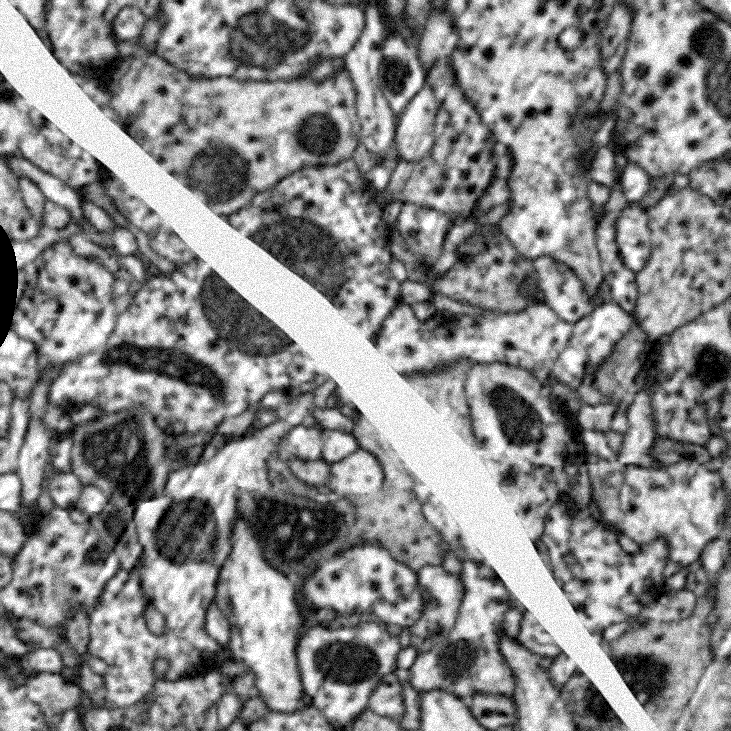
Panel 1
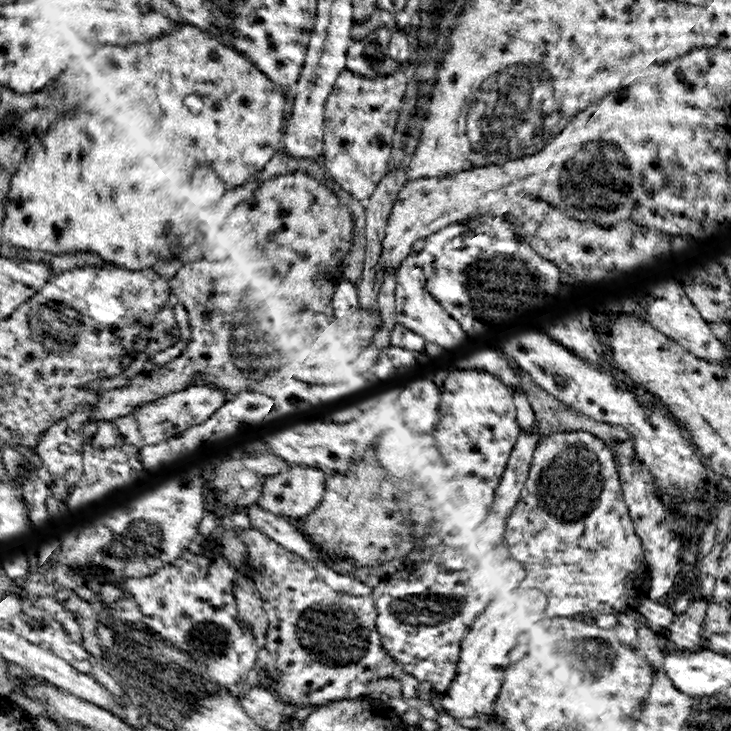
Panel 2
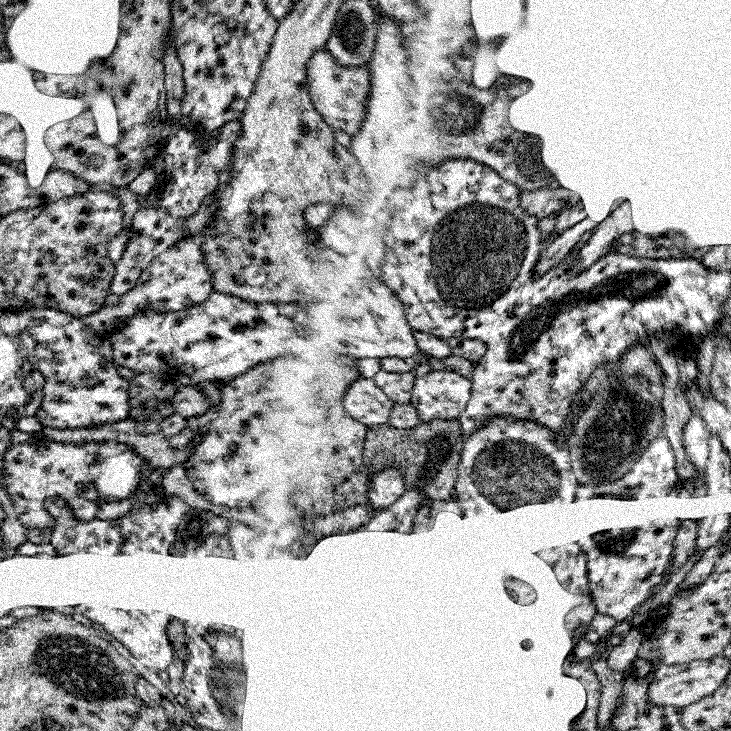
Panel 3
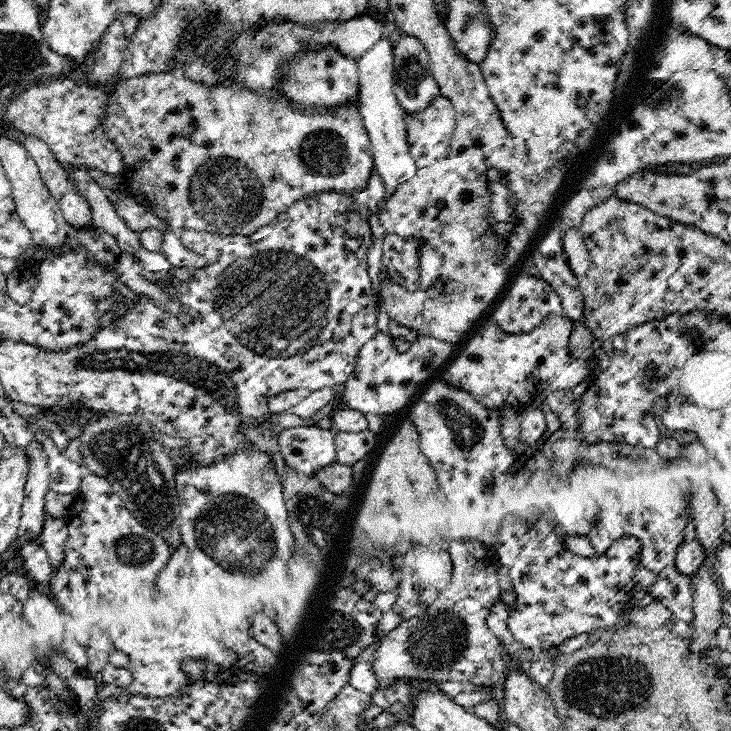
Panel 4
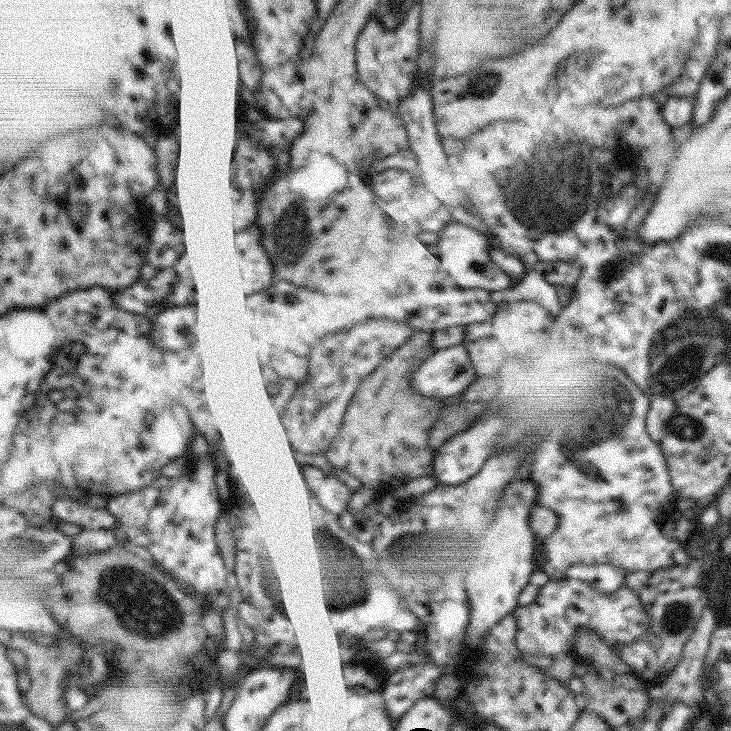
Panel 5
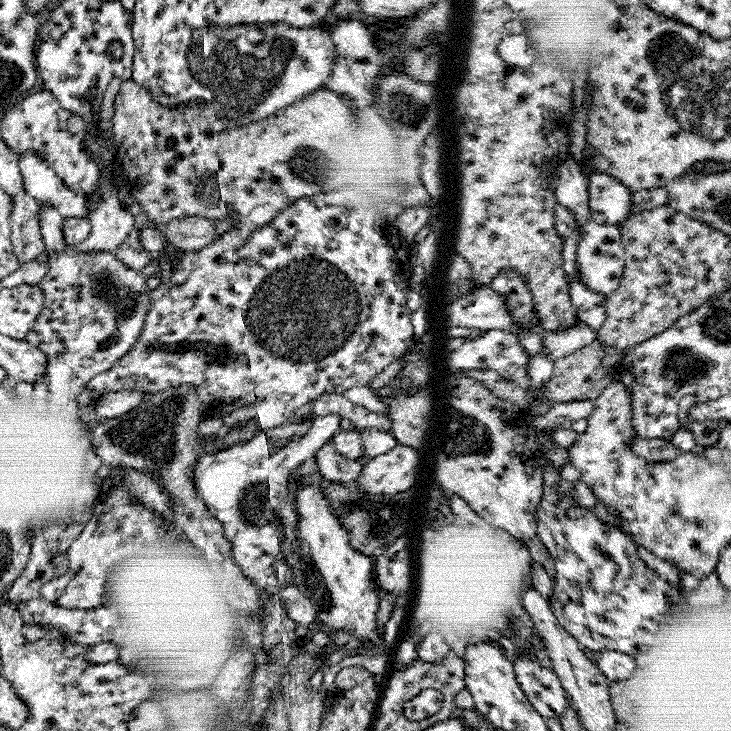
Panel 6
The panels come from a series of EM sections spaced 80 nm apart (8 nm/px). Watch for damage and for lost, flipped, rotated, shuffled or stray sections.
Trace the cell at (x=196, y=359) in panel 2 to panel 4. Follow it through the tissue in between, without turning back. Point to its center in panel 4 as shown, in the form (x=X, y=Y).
(x=443, y=202)

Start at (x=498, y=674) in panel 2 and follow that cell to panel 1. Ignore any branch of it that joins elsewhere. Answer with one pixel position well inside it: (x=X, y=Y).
(x=262, y=621)

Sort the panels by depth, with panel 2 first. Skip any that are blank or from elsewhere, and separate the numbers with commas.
2, 5, 3, 4, 1, 6

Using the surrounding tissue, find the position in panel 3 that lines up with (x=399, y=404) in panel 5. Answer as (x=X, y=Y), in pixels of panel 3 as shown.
(x=327, y=425)

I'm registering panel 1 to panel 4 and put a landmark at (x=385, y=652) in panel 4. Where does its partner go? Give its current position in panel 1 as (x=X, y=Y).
(x=406, y=680)

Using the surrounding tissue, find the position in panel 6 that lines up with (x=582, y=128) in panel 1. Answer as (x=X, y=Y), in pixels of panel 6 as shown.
(x=540, y=143)

